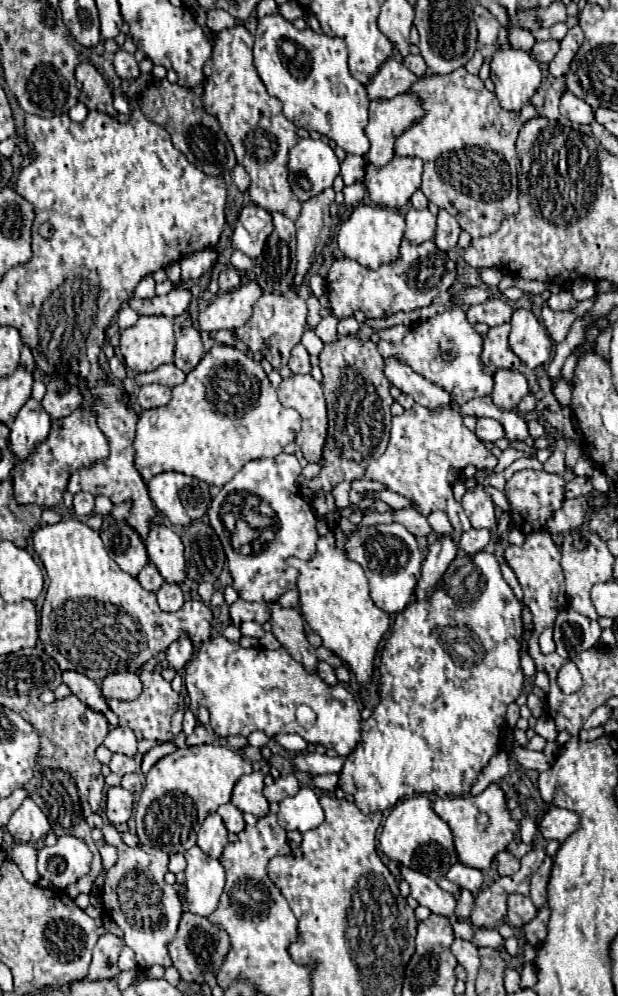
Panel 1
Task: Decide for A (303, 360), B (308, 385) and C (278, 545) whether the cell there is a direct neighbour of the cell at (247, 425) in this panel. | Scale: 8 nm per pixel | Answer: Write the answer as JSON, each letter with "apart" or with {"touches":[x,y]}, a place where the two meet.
{"A":"apart","B":{"touches":[293,409]},"C":{"touches":[247,462]}}

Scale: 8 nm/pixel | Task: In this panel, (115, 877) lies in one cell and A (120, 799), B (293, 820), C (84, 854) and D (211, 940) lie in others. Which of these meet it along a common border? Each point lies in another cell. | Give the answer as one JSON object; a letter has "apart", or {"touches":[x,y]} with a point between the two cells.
{"A":{"touches":[111,822]},"B":"apart","C":"apart","D":{"touches":[173,939]}}

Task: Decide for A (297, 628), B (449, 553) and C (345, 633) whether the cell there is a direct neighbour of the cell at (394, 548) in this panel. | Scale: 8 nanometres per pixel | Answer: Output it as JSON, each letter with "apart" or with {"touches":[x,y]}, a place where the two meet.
{"A":"apart","B":{"touches":[420,574]},"C":{"touches":[363,572]}}

